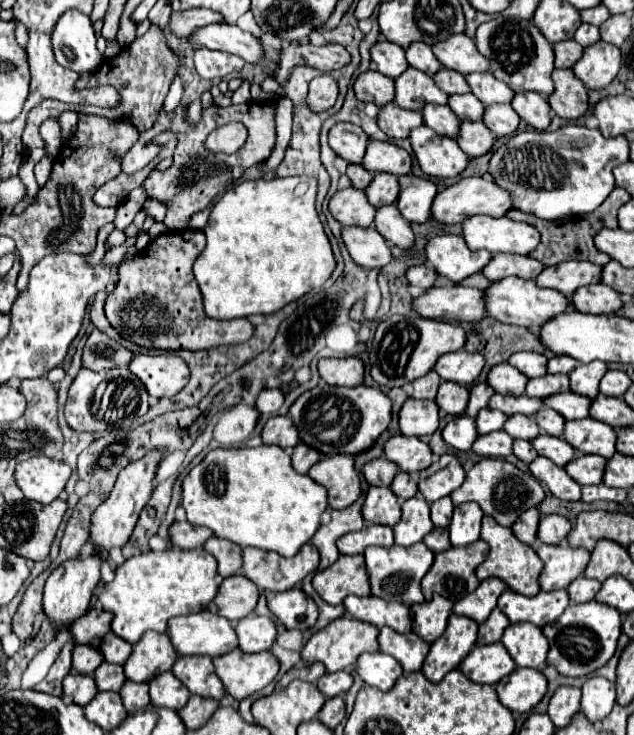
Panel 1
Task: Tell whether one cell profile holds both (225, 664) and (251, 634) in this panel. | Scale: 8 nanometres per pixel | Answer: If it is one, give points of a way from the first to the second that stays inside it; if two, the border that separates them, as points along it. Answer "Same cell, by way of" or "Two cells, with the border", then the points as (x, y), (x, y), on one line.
Two cells, with the border (239, 648), (242, 651), (244, 651), (244, 653), (251, 654), (260, 651), (270, 650)

